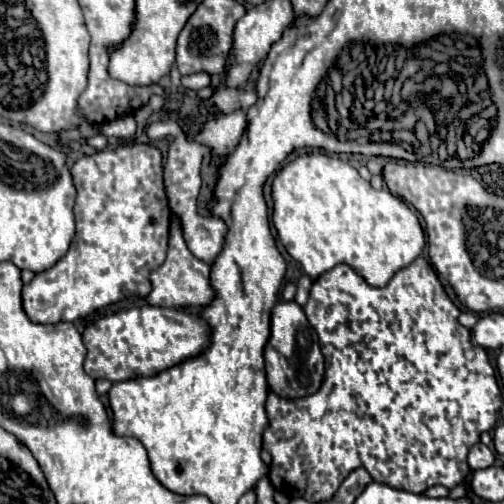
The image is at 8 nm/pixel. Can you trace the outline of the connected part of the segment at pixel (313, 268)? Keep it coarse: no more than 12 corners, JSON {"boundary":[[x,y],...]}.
{"boundary":[[319,150],[276,174],[278,238],[312,280],[382,288],[426,246],[408,204]]}

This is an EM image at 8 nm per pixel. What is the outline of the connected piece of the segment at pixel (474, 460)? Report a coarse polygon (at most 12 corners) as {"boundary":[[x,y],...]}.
{"boundary":[[486,444],[470,450],[472,470],[490,468],[496,456]]}

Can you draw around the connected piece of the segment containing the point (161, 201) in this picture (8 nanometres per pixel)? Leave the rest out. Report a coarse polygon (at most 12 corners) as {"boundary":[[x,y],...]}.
{"boundary":[[156,146],[80,156],[76,236],[22,290],[38,324],[146,298],[170,206]]}

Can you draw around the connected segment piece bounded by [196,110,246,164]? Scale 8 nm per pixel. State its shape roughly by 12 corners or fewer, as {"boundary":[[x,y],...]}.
{"boundary":[[244,110],[214,114],[196,136],[212,148],[216,164],[238,146]]}

